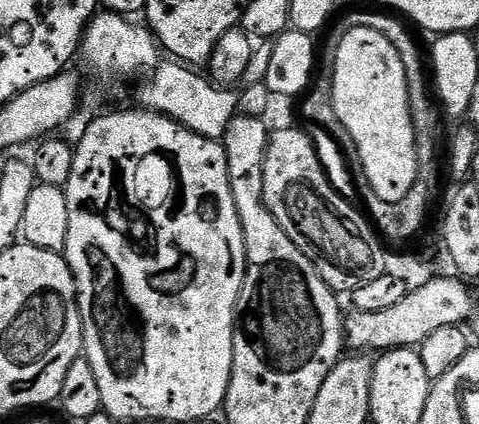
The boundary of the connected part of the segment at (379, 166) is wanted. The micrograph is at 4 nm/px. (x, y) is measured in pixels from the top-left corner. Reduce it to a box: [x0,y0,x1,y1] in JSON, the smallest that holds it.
[331,26,419,203]

